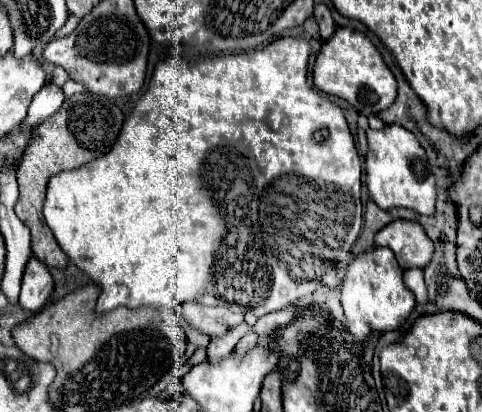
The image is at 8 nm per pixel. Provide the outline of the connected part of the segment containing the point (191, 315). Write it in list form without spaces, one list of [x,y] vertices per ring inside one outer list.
[[[186,302],[182,314],[194,328],[208,336],[222,336],[228,326],[244,322],[244,314],[234,314],[222,306],[202,306],[198,302]]]

